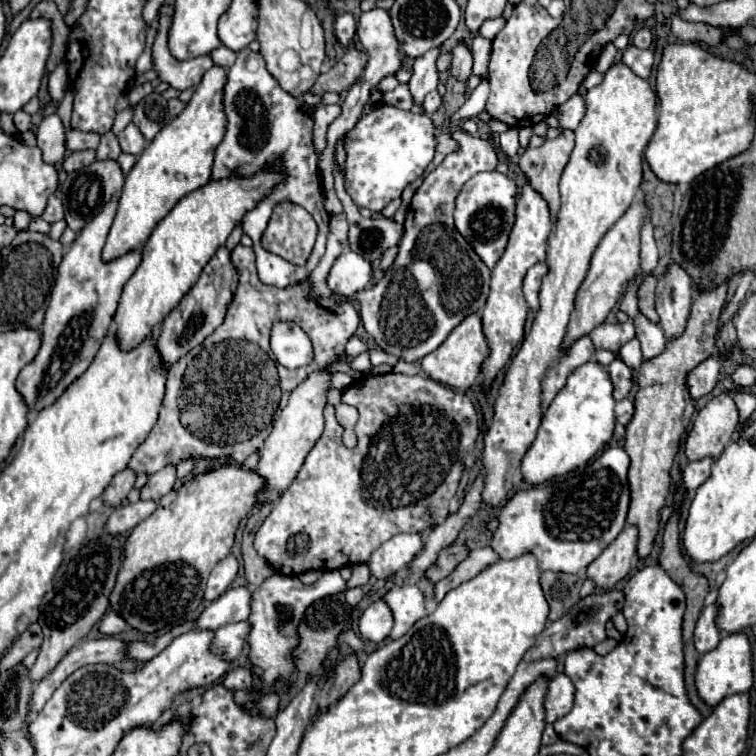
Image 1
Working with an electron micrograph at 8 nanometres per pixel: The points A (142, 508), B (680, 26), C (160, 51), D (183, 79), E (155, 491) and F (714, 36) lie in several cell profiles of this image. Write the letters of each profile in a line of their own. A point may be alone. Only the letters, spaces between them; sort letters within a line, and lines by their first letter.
A
B F
C D
E

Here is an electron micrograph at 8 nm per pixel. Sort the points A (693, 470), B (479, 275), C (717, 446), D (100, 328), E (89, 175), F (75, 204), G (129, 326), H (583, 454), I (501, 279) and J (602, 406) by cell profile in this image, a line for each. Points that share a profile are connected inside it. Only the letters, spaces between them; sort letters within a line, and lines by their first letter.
A
B
C
D
E F
G
H J
I

